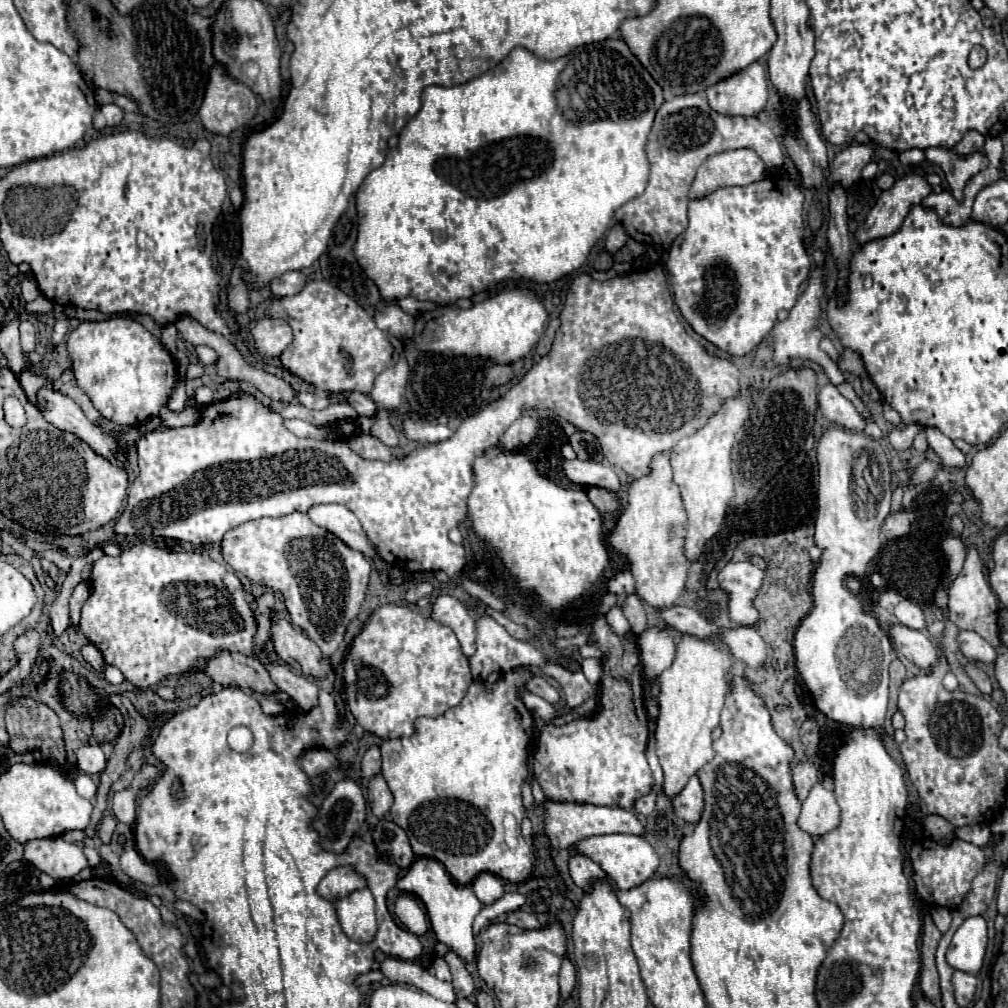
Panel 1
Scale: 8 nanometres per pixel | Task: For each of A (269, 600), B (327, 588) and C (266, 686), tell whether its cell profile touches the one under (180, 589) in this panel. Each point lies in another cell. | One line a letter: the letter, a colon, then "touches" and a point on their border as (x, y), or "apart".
A: touches (256, 628)
B: touches (228, 566)
C: touches (245, 656)

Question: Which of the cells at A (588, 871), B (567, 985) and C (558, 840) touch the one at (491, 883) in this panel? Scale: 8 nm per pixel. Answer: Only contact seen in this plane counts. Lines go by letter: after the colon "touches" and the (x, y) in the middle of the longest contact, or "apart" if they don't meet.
A: apart
B: apart
C: apart

